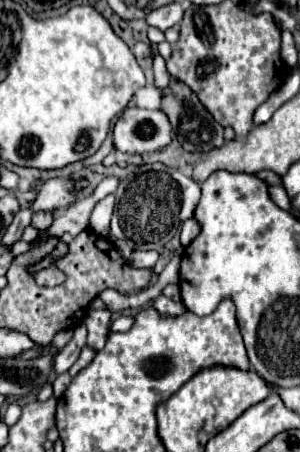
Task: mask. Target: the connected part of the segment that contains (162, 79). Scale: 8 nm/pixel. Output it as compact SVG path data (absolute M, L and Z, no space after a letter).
M156 53L154 55L154 83L156 83L156 87L164 89L164 87L168 87L168 81L170 81L170 73L166 71L166 63L164 63L162 55Z

